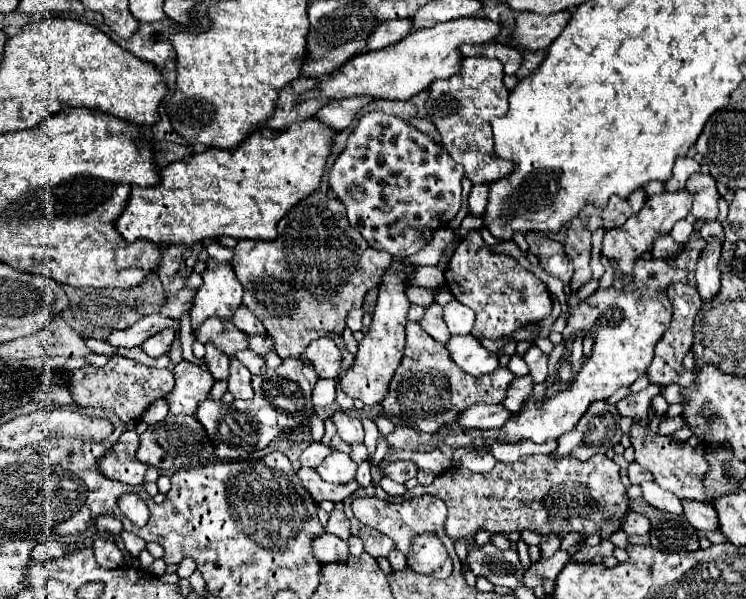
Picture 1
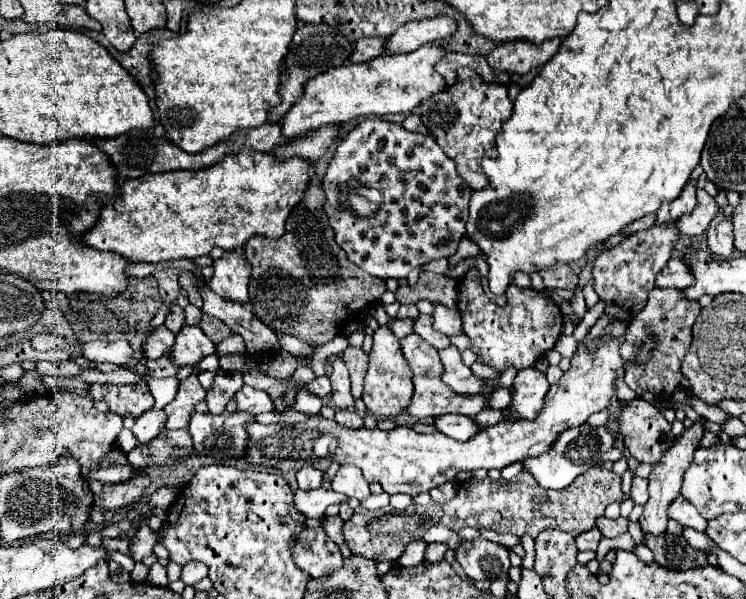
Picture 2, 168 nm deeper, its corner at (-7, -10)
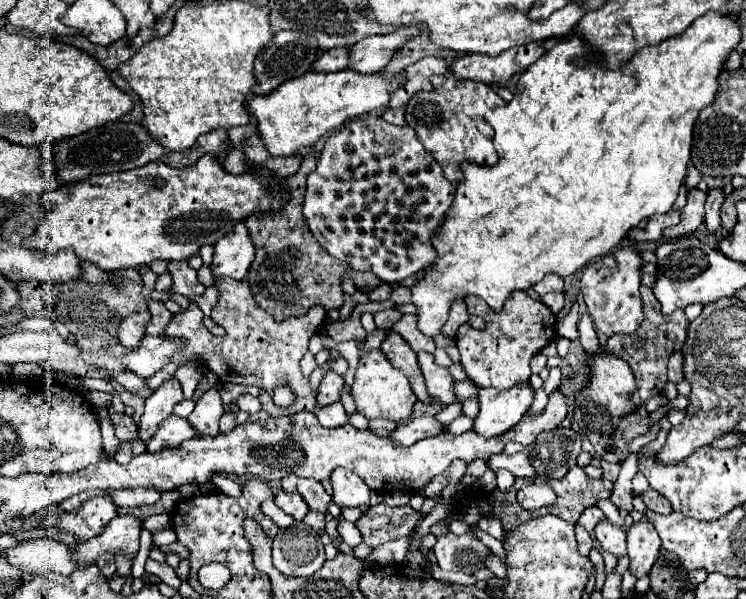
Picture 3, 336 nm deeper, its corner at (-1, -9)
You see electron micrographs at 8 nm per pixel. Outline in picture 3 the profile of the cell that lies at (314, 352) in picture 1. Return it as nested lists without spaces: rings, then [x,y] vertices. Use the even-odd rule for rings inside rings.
[[[326,372],[320,388],[318,388],[318,406],[328,406],[340,400],[340,388],[344,386],[344,378],[336,372]]]

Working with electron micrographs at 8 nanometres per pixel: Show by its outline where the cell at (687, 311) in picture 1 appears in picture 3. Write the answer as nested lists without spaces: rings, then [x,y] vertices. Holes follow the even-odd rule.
[[[642,286],[640,288],[640,298],[642,298],[642,312],[644,312],[644,322],[640,324],[640,328],[634,334],[628,336],[614,336],[606,340],[606,350],[614,356],[624,358],[636,378],[636,388],[642,400],[650,400],[652,396],[658,396],[664,392],[666,386],[666,364],[672,352],[682,350],[684,340],[686,340],[686,328],[688,328],[688,320],[684,316],[682,310],[672,312],[670,316],[664,316],[660,312],[660,304],[656,300],[656,296],[652,294],[652,288]]]

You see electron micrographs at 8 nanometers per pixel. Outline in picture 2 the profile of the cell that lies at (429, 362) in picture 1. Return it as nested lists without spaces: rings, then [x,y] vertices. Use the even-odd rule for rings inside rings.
[[[416,333],[400,339],[402,345],[402,353],[406,357],[406,361],[412,367],[412,381],[414,381],[414,395],[412,395],[412,405],[406,407],[406,413],[416,417],[416,419],[430,419],[430,423],[446,413],[460,413],[460,415],[478,415],[480,411],[488,409],[488,397],[492,395],[494,389],[488,389],[486,393],[480,395],[454,395],[454,391],[450,391],[450,387],[444,387],[442,383],[442,363],[438,359],[438,353],[434,347],[430,347],[430,343],[426,343],[422,337],[418,337]]]

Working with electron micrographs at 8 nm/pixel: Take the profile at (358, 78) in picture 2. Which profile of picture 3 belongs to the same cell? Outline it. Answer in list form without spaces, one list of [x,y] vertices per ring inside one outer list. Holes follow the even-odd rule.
[[[352,70],[340,72],[308,72],[300,78],[292,78],[278,86],[272,94],[252,96],[246,102],[246,110],[256,116],[258,136],[264,140],[266,150],[272,156],[292,156],[314,146],[320,136],[338,128],[340,124],[374,108],[384,110],[390,94],[402,84],[402,76],[382,78],[380,74],[362,76]]]

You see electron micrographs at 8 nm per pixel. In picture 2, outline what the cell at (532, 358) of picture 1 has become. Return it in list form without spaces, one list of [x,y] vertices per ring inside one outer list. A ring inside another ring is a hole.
[[[530,367],[526,371],[518,371],[514,379],[514,399],[510,403],[512,417],[524,417],[524,419],[534,419],[538,411],[544,405],[544,397],[548,393],[548,381],[546,373],[542,373],[536,367]]]

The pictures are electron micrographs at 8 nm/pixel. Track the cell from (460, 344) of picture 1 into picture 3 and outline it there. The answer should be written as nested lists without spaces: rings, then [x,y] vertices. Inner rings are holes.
[[[420,352],[416,354],[418,358],[418,366],[422,370],[422,376],[426,380],[426,390],[428,394],[438,402],[438,404],[452,404],[454,402],[454,378],[450,376],[448,368],[436,366],[434,364],[434,356],[428,352]]]

